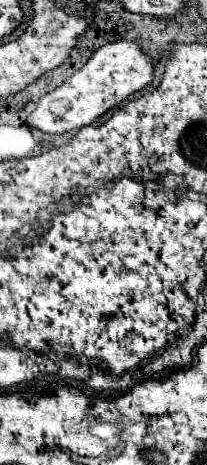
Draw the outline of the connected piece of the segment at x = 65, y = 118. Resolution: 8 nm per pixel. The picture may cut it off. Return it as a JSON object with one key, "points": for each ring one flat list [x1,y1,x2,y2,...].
{"points":[[110,42,98,48,86,66,82,66,70,80,66,80,54,92,48,92,38,108,30,114,28,124,48,134,64,134,70,130,84,128,96,118,106,114,110,108,126,100,130,94,146,88,154,80,154,60,142,52,134,42]]}

